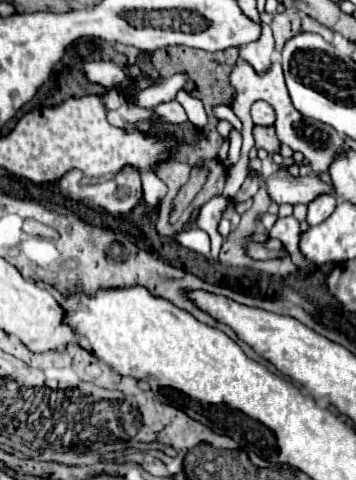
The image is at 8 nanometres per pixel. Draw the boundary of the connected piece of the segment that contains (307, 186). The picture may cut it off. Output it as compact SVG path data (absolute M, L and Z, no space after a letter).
M277 172L269 178L263 178L269 196L277 204L311 204L315 198L323 194L335 196L333 184L321 182L317 176L307 178L293 178L289 172Z

